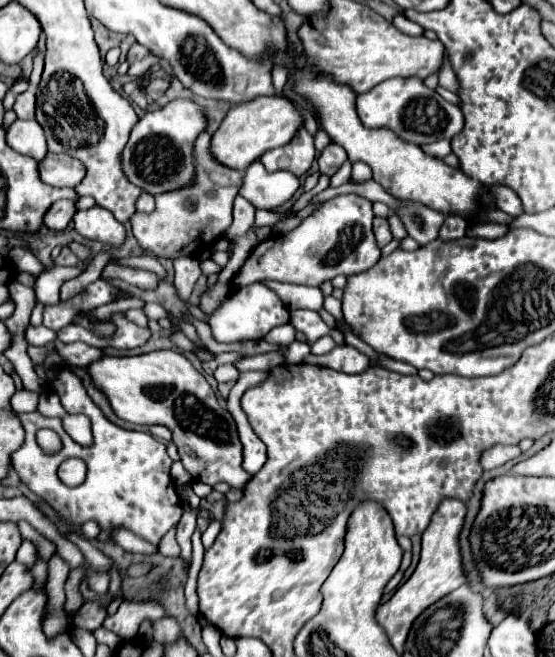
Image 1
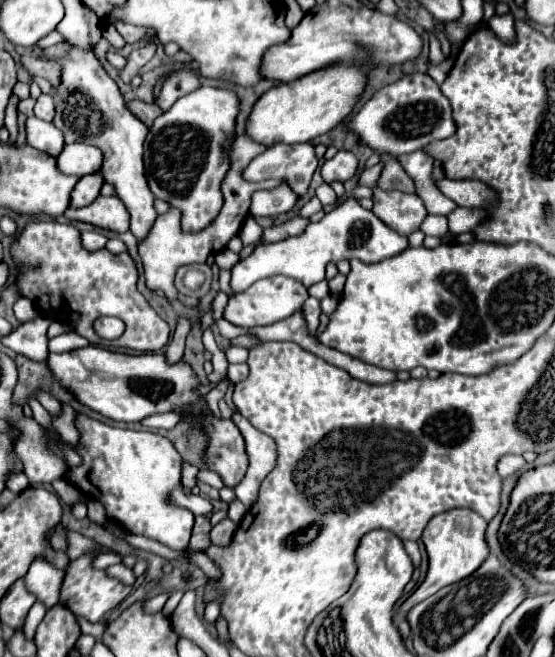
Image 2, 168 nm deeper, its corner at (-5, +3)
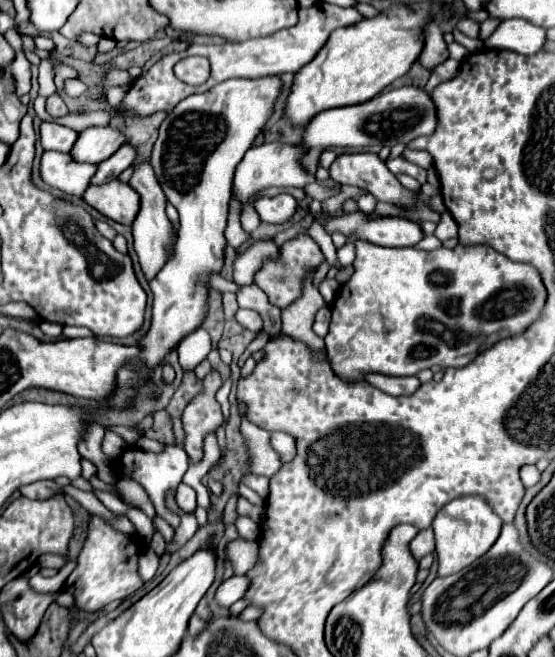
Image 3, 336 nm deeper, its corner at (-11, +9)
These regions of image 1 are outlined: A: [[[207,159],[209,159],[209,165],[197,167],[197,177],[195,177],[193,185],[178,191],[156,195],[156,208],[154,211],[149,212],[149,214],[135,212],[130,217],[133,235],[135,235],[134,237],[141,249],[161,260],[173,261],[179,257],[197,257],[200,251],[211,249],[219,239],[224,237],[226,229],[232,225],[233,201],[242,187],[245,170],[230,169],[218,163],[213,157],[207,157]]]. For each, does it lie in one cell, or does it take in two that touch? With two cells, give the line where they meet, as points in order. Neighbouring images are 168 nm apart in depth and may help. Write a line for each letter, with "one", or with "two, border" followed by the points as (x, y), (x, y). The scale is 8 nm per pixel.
A: one

